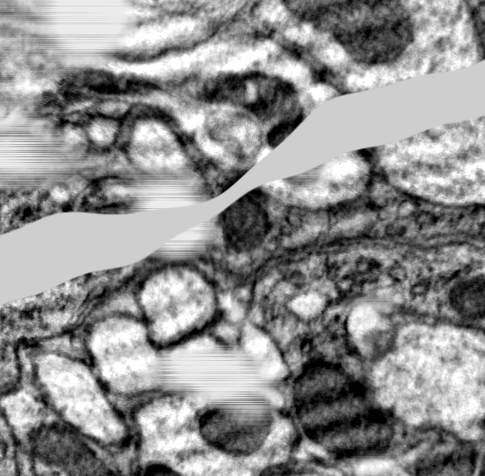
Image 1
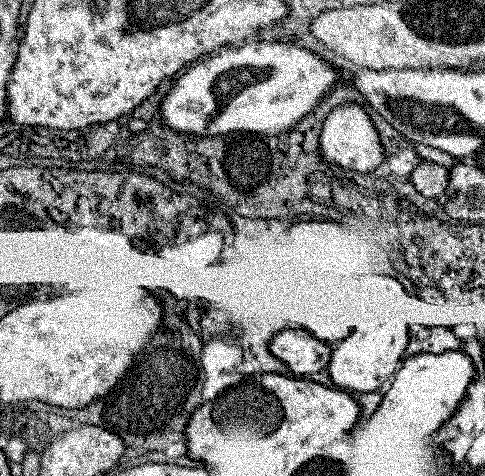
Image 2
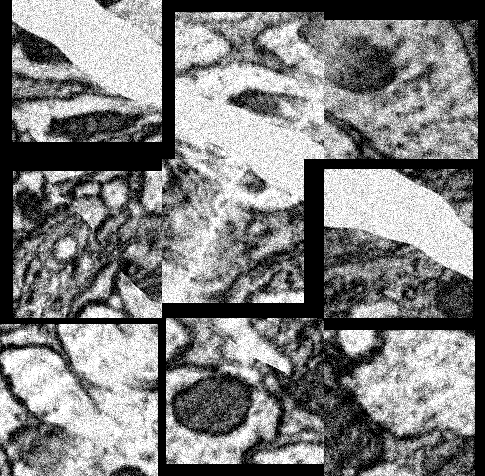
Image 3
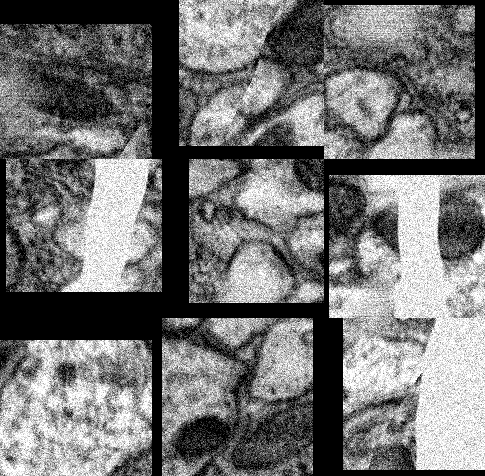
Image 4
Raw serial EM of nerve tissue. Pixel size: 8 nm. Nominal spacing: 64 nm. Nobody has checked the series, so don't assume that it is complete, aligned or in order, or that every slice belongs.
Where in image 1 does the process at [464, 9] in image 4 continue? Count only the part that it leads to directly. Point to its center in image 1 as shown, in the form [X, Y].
[71, 140]

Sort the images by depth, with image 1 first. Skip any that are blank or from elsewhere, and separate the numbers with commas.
1, 3, 2, 4

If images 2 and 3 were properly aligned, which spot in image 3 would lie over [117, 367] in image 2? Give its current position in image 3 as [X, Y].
[357, 400]

